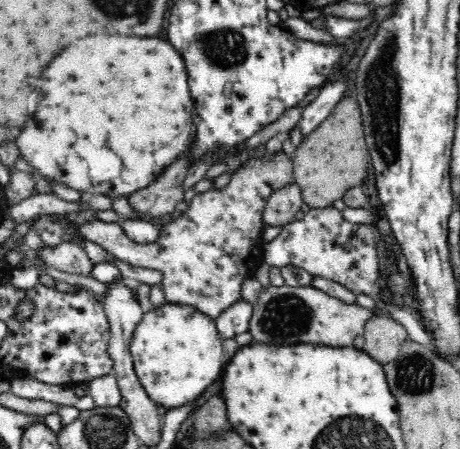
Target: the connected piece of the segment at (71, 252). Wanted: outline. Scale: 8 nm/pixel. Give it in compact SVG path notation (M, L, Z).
M62 243L62 246L58 246L58 248L42 250L39 258L45 262L45 264L58 268L58 270L62 270L62 272L93 277L91 272L95 264L86 256L86 252L81 246Z

